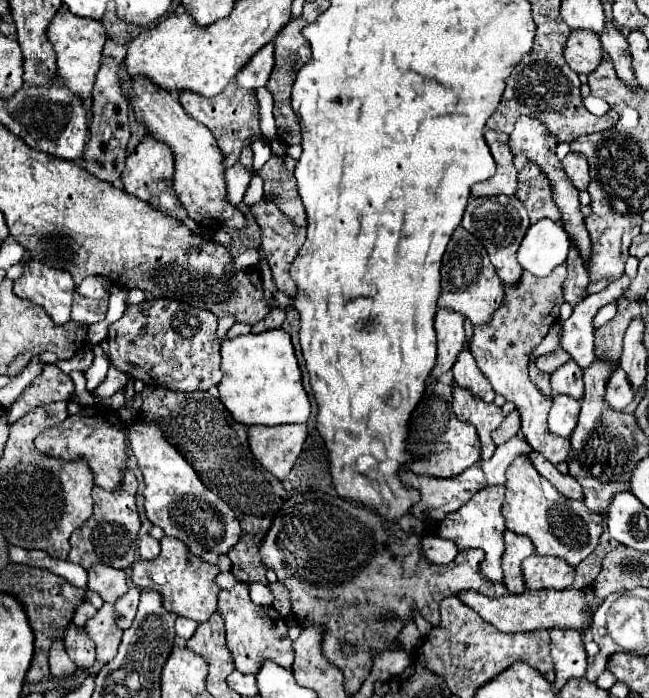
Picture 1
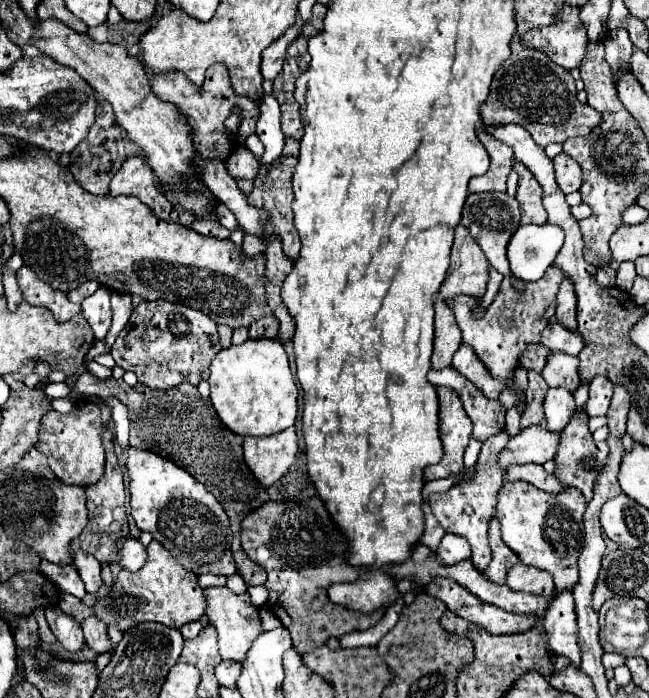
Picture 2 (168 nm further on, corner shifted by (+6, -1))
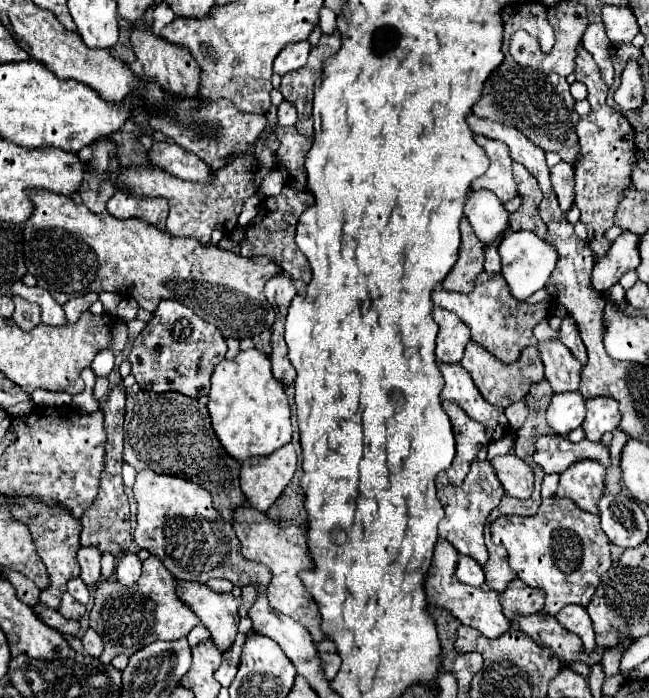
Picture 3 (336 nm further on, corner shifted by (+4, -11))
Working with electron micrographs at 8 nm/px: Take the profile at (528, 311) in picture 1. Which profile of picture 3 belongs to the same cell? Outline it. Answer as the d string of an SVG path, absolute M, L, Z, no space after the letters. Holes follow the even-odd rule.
M486 272L478 276L474 292L458 294L458 292L446 292L442 288L436 288L432 294L432 300L434 300L434 306L450 310L460 320L464 320L466 326L472 330L472 342L480 344L500 362L514 362L518 360L524 346L538 346L538 340L534 338L532 330L550 314L550 300L544 300L534 306L526 306L526 302L514 300L502 276L490 276Z

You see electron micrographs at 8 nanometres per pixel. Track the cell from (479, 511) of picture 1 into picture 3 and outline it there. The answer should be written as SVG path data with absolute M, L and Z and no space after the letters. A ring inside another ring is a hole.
M474 460L470 466L470 472L462 486L446 486L438 488L438 500L444 506L444 520L438 524L440 538L448 540L460 554L474 558L480 566L488 562L488 550L484 544L484 526L488 520L488 514L500 504L500 498L504 496L504 488L498 482L498 476L494 474L494 466L488 460Z

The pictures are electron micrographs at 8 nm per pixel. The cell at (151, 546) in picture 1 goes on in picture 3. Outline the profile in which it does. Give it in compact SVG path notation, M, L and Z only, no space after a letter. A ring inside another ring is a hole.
M128 552L128 554L124 554L124 556L118 560L118 566L116 566L116 578L118 578L120 584L124 584L124 586L134 584L134 582L138 580L140 572L142 572L142 562L138 560L136 554Z

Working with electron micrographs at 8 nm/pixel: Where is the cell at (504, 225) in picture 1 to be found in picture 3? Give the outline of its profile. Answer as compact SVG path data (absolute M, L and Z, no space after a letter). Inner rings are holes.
M472 192L464 206L464 216L484 246L494 244L510 226L510 212L492 192Z

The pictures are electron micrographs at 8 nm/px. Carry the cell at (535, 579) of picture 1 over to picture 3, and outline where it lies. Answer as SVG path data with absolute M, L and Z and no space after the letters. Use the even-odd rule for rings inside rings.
M514 578L500 594L504 614L510 620L514 618L516 612L520 614L540 612L544 608L544 598L546 598L546 592L542 592L540 588L530 588L520 578Z

